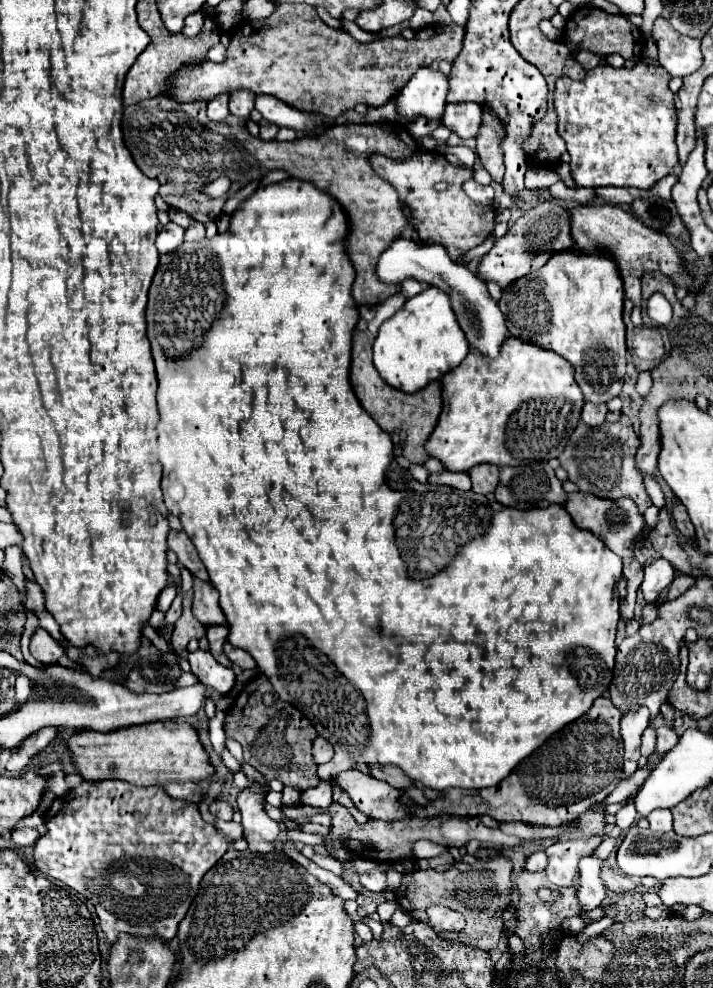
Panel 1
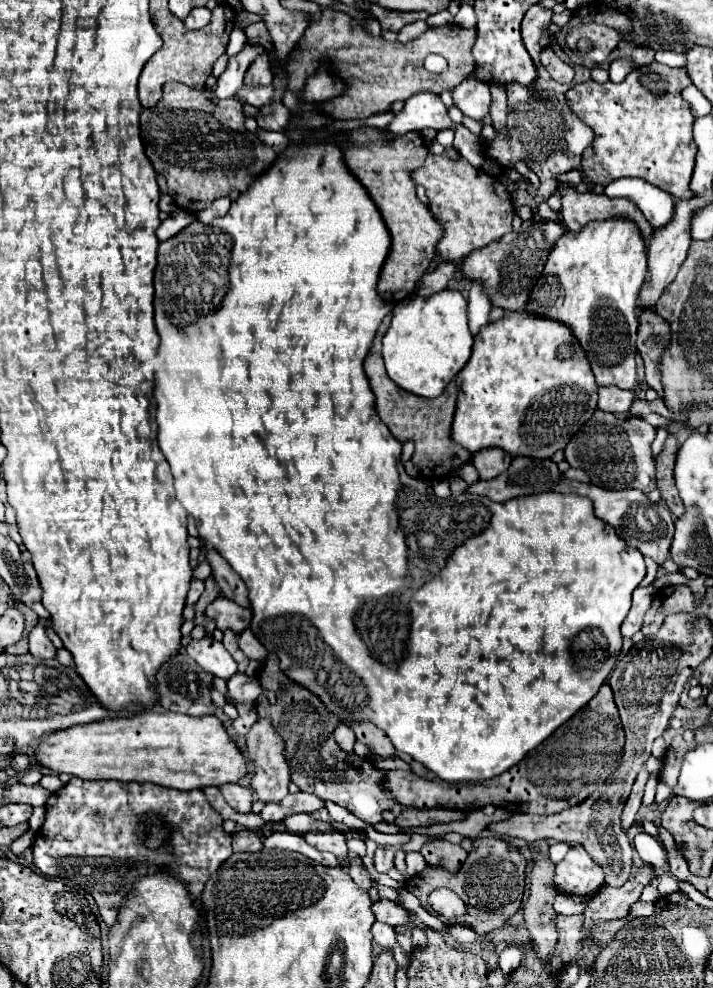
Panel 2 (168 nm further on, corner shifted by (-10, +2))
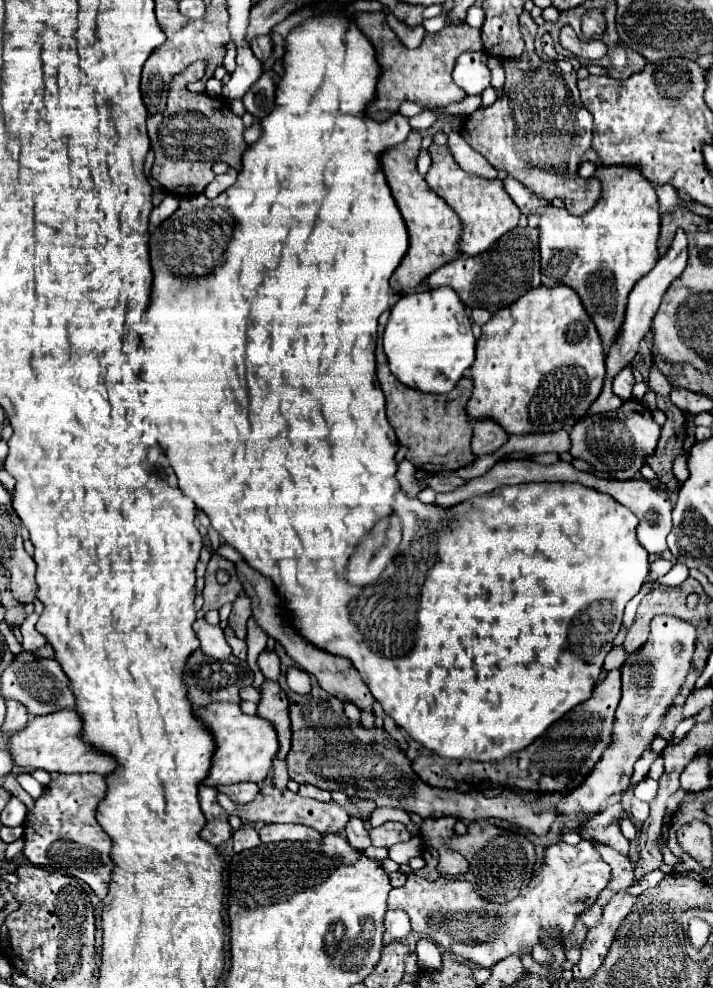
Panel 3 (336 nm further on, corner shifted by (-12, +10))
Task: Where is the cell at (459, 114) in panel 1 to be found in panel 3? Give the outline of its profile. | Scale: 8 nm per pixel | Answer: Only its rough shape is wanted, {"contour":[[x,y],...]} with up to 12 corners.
{"contour":[[464,52],[456,60],[454,82],[480,96],[490,86],[488,56]]}

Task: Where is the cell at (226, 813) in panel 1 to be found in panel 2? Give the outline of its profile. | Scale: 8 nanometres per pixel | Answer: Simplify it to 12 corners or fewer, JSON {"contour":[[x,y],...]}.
{"contour":[[224,784],[220,792],[236,810],[248,814],[254,794],[240,784]]}

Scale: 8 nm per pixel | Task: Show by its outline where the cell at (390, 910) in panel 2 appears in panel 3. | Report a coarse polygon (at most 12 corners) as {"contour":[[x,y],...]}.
{"contour":[[588,840],[554,844],[508,904],[408,874],[390,910],[492,968],[566,934],[610,882]]}

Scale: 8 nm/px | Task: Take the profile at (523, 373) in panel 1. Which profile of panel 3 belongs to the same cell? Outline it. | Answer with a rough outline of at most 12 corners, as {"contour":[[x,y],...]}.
{"contour":[[534,288],[482,326],[466,412],[570,430],[600,396],[578,294]]}

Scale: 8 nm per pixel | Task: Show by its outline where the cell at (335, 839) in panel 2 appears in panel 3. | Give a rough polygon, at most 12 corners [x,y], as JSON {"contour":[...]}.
{"contour":[[270,778],[258,796],[236,806],[218,804],[242,822],[294,822],[342,834],[350,814],[334,802],[318,802],[278,790]]}

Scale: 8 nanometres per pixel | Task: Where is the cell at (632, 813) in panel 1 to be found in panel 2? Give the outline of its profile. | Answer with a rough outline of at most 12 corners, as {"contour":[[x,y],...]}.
{"contour":[[556,896],[554,910],[558,914],[582,914],[584,898]]}

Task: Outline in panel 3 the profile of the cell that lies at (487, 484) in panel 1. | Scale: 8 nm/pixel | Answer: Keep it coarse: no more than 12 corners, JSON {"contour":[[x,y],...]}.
{"contour":[[492,420],[474,422],[472,452],[494,454],[508,434]]}

